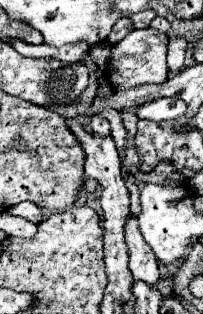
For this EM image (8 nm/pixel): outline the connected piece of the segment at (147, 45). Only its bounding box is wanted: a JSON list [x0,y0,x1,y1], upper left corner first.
[106,28,168,90]

